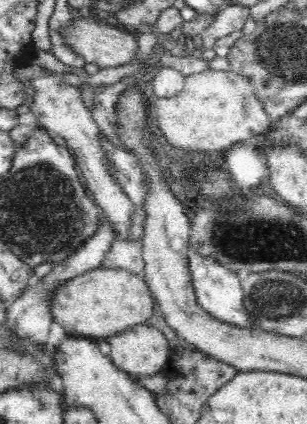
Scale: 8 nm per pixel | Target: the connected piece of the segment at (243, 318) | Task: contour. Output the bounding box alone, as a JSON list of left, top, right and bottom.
[188,248,257,328]

